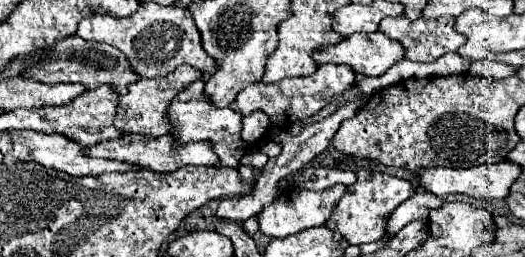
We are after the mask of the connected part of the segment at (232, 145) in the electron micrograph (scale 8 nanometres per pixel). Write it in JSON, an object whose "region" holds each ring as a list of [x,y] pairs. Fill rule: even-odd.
{"region":[[[201,79],[193,81],[183,91],[179,91],[167,109],[167,121],[173,125],[173,129],[171,129],[171,135],[175,139],[173,147],[181,147],[181,145],[193,143],[193,141],[209,141],[215,155],[219,157],[221,167],[237,167],[239,159],[247,151],[255,149],[253,145],[249,145],[241,139],[241,119],[243,117],[239,113],[235,113],[233,109],[213,107],[213,103],[203,93]]]}

